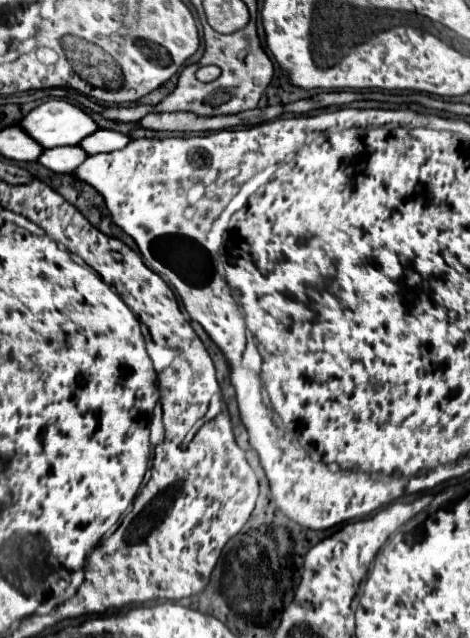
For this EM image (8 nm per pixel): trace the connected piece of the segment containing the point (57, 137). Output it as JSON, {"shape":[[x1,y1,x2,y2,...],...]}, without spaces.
{"shape":[[48,100,34,108,20,126,44,148,78,146,82,138,94,134,98,124,78,106,64,100]]}

